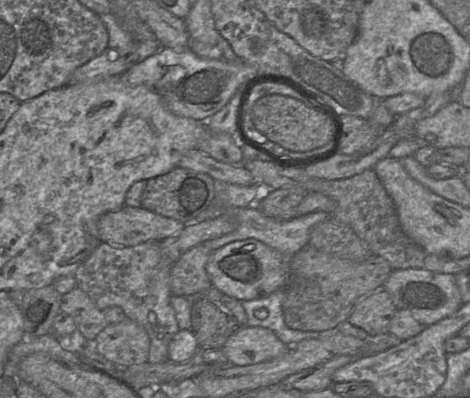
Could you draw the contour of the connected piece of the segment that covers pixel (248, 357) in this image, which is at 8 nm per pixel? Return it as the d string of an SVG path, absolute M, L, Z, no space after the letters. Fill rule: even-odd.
M241 326L221 348L228 363L239 366L271 360L287 349L272 330L249 326Z

